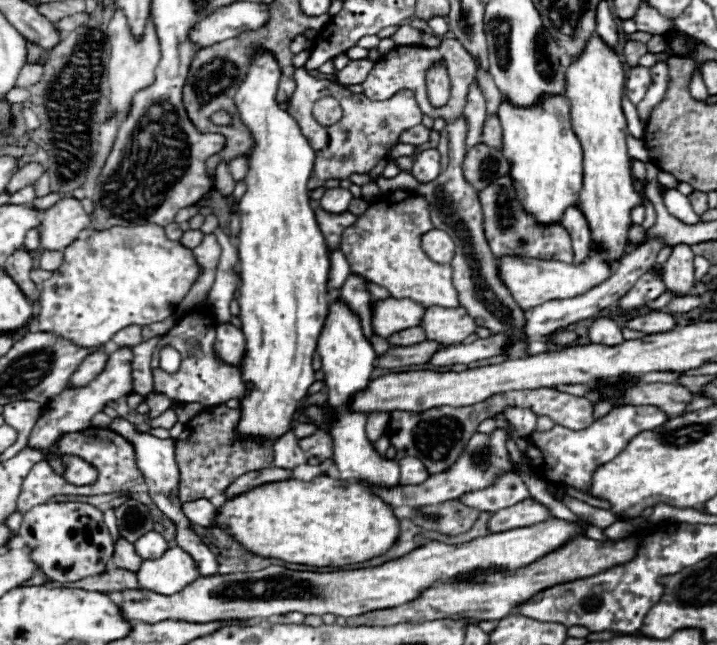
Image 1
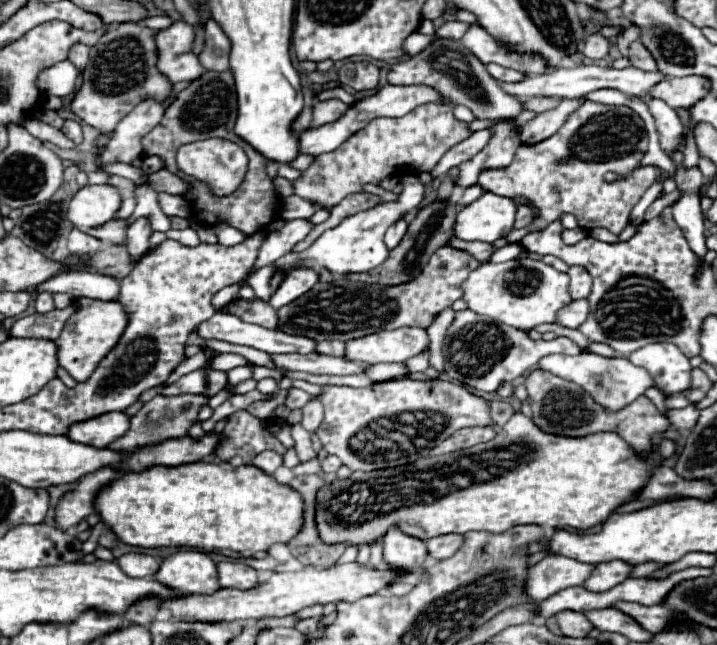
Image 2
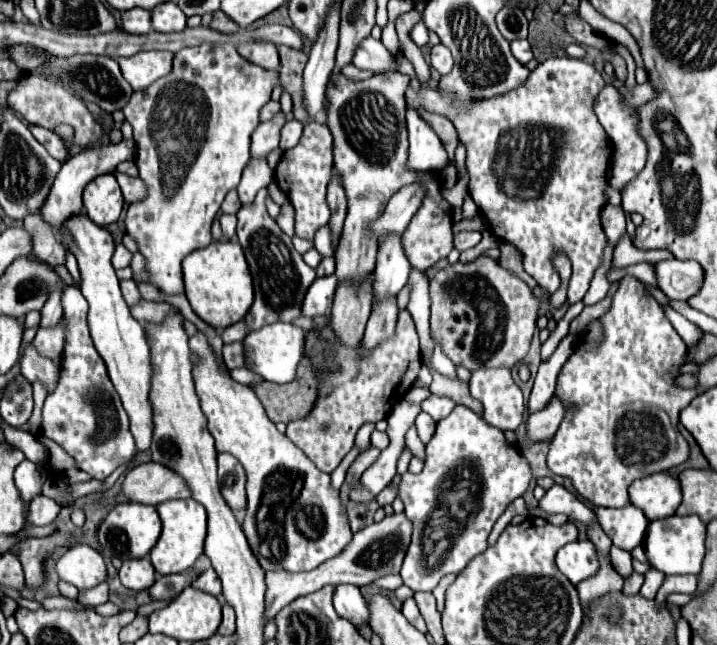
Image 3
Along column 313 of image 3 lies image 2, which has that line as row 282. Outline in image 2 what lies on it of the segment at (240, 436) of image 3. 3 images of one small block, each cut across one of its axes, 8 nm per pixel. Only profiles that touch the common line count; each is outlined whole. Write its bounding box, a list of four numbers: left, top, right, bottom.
[462,258,572,330]

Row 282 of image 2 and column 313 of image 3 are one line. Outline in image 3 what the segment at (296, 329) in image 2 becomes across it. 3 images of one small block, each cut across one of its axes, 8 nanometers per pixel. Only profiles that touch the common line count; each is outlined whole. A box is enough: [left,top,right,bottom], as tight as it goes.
[286,310,422,474]

